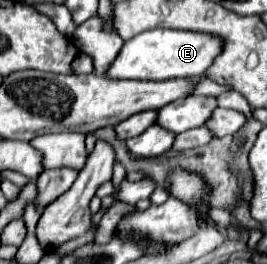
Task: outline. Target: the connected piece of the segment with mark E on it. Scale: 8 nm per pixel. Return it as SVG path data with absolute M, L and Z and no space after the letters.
M154 28L142 32L128 42L124 42L116 62L112 62L112 70L108 70L110 78L130 78L130 80L168 80L168 78L194 78L202 76L214 58L222 52L222 38L206 32L192 30L166 30Z

